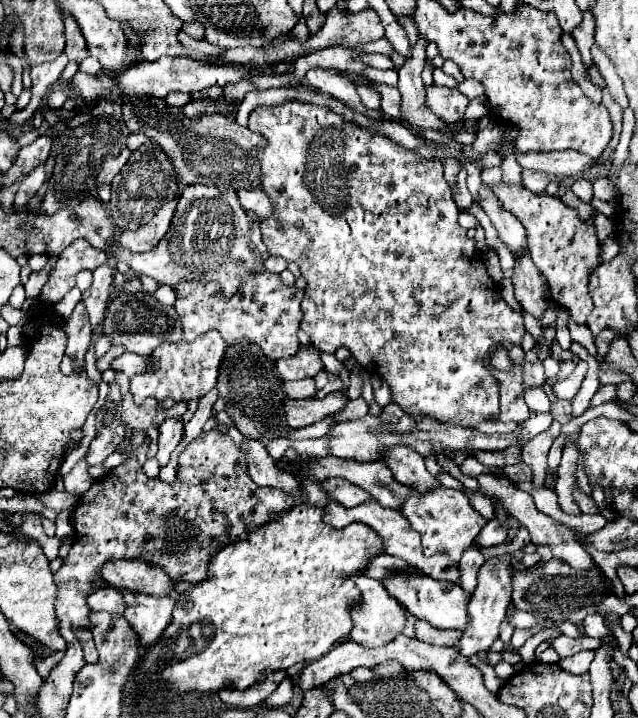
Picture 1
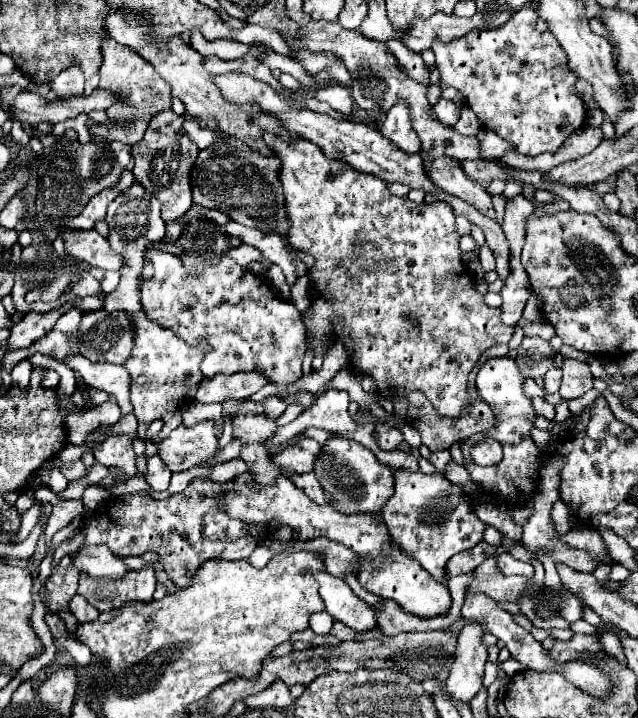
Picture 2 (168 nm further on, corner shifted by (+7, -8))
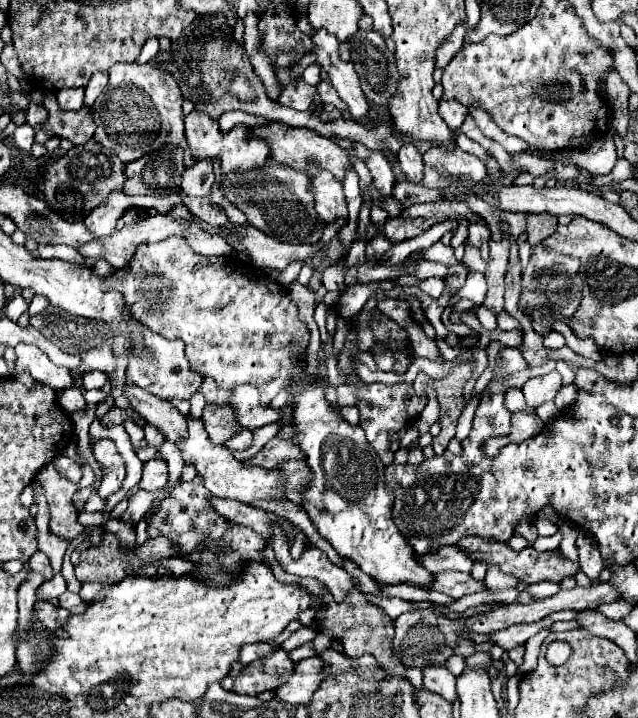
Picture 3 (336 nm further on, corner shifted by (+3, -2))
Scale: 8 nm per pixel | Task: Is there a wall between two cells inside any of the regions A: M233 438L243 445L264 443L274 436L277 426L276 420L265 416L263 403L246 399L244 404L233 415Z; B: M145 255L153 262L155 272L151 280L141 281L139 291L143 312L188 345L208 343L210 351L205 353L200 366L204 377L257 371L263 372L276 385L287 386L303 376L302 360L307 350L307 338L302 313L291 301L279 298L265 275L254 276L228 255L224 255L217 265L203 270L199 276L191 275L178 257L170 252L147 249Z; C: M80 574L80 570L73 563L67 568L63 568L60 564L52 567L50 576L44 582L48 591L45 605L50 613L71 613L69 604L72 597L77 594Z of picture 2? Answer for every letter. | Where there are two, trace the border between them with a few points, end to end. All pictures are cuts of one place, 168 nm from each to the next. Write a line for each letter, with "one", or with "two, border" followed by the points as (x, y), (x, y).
A: one
B: one
C: one

